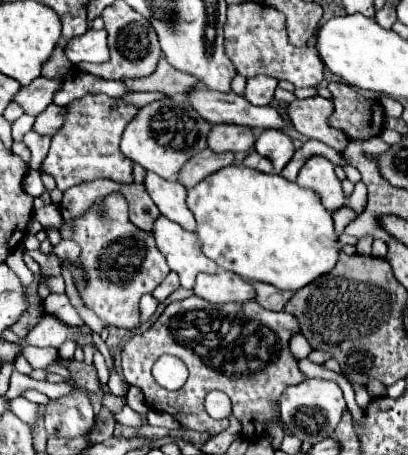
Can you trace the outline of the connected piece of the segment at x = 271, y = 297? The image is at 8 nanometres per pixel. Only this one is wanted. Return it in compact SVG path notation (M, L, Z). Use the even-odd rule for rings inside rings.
M251 283L251 285L257 289L257 303L263 305L265 309L281 311L285 307L287 299L283 299L279 289L273 289L273 285L261 285L261 283Z

